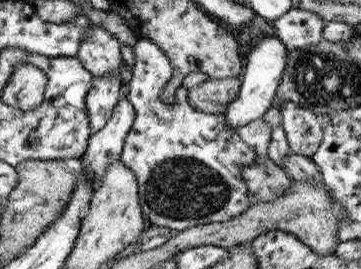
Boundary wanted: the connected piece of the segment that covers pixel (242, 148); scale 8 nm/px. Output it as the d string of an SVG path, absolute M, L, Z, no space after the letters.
M139 38L133 46L133 53L136 63L128 83L127 100L134 107L135 118L120 159L135 173L142 214L148 224L180 232L202 225L221 224L242 215L252 201L248 198L249 189L241 173L245 165L256 159L255 149L242 141L237 130L225 124L225 114L204 113L190 105L187 88L181 86L177 90L176 104L166 104L160 100L162 89L172 79L173 65L153 41Z

